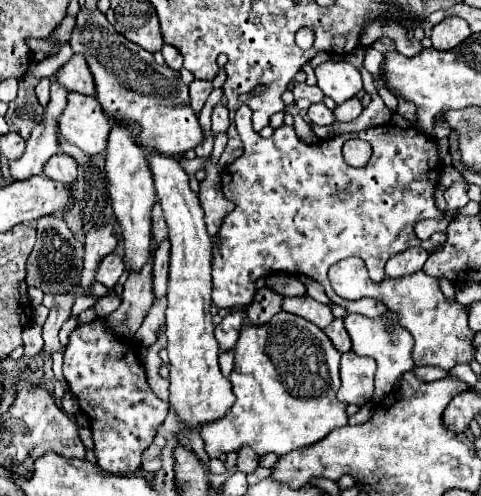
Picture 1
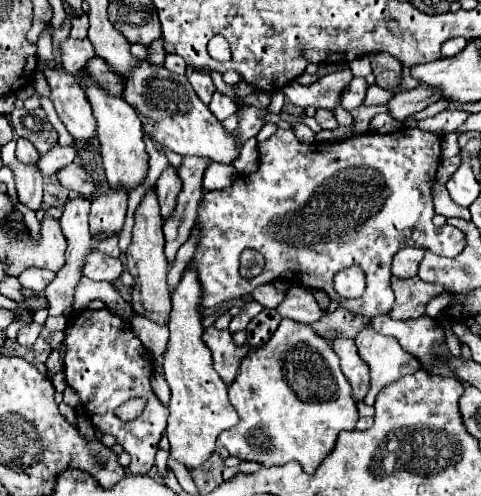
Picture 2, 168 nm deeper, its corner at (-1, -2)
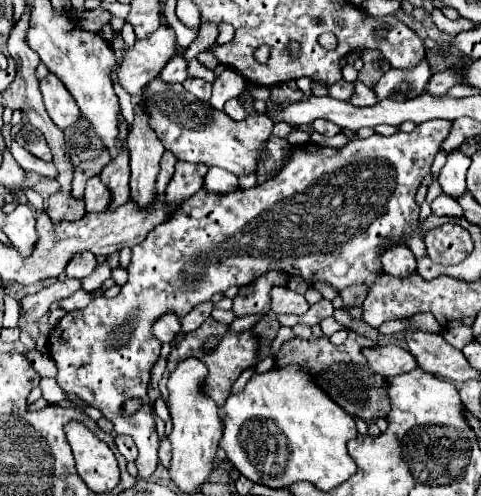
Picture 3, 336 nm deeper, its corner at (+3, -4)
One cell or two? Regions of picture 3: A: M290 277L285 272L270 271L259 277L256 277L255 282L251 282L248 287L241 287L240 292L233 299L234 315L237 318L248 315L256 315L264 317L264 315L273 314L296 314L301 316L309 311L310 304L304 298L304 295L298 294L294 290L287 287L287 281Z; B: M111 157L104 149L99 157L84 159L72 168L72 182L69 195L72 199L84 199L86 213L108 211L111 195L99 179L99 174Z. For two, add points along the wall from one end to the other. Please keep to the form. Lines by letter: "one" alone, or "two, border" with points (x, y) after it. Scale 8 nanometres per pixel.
A: two, border (286, 286), (278, 285), (270, 292), (271, 313)
B: two, border (98, 175), (93, 175), (85, 183), (83, 188), (84, 198)

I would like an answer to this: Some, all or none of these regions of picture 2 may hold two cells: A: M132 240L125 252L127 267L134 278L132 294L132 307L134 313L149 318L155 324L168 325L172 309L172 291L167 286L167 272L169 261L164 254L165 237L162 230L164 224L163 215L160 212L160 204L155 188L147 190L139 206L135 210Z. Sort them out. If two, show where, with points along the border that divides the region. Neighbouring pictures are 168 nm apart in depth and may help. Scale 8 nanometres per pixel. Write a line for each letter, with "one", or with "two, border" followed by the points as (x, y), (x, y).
A: one

